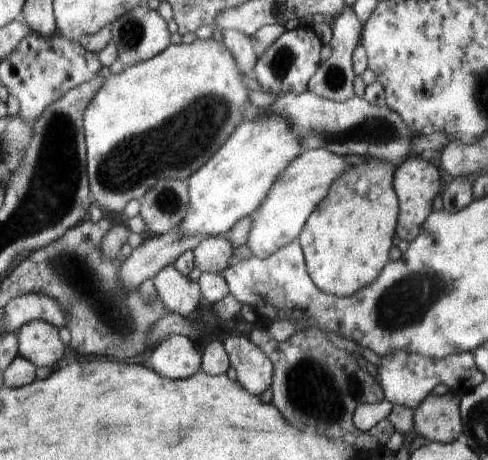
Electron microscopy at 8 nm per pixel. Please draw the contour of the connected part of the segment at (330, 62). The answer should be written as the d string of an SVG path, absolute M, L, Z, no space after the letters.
M352 7L346 8L340 16L331 20L330 26L332 40L330 40L329 44L332 48L332 54L325 62L320 63L316 74L308 81L307 90L316 94L318 98L344 102L355 95L353 86L355 72L354 68L352 68L352 52L356 50L356 46L360 45L363 26L360 24Z

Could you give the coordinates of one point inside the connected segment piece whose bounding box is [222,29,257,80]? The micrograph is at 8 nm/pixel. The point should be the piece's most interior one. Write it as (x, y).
(240, 45)

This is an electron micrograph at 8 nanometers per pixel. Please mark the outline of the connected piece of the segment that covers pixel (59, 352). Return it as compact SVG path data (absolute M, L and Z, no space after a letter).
M30 320L30 322L22 324L20 330L16 332L19 355L27 358L35 367L51 366L58 362L64 356L64 348L66 348L66 345L60 339L58 331L59 328L46 321Z

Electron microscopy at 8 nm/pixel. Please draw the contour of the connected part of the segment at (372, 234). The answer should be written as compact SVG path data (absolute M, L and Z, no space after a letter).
M371 159L368 164L350 165L330 184L328 194L308 216L296 238L312 282L322 292L334 296L352 296L357 290L370 286L390 262L388 256L399 213L393 187L395 168L386 160Z

